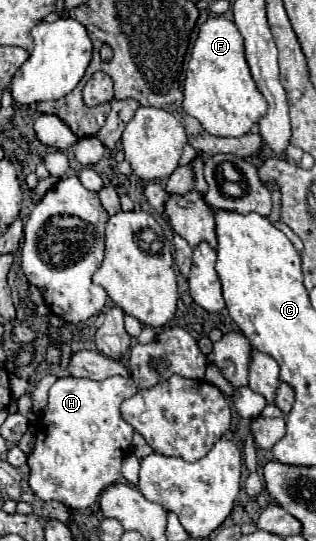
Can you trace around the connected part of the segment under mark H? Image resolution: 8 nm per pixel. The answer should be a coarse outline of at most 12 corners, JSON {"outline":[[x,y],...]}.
{"outline":[[58,378],[30,488],[72,510],[122,478],[132,378]]}

